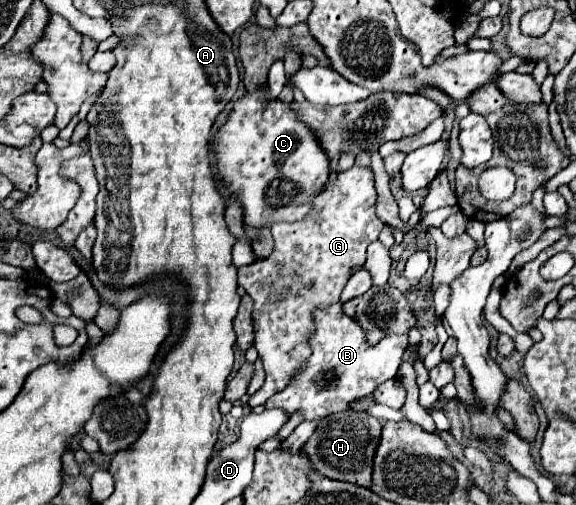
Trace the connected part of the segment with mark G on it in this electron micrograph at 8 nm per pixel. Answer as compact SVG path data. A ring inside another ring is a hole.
M351 167L345 173L339 173L335 181L327 181L321 193L313 199L313 207L309 215L295 223L273 223L273 239L275 249L267 259L255 259L251 265L239 269L239 285L247 291L253 299L253 347L259 351L259 359L265 369L265 383L263 387L249 397L249 405L257 407L263 405L271 395L279 393L289 385L293 373L301 369L303 361L309 359L309 335L313 333L313 313L317 309L325 309L339 301L339 295L345 283L351 277L353 267L361 267L365 263L367 245L379 237L383 223L375 215L375 181L371 169Z

